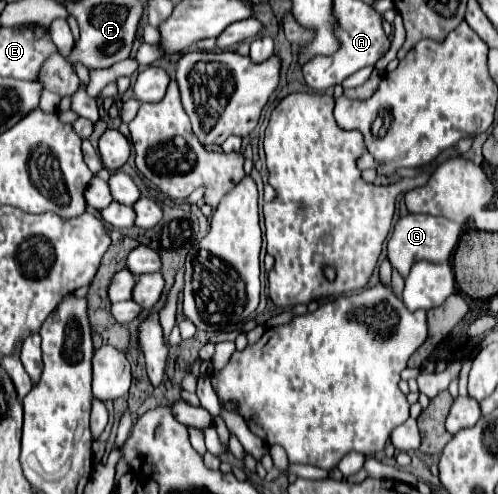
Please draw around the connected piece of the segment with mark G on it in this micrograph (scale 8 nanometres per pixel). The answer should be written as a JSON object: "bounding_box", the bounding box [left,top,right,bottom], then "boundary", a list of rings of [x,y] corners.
{"bounding_box":[387,215,461,277],"boundary":[[[405,215],[397,221],[391,239],[387,243],[387,259],[393,269],[401,273],[401,277],[407,277],[409,269],[417,261],[431,261],[431,263],[447,263],[451,257],[451,251],[455,249],[461,235],[461,227],[455,221],[443,219],[443,217],[431,217],[431,215]]]}

